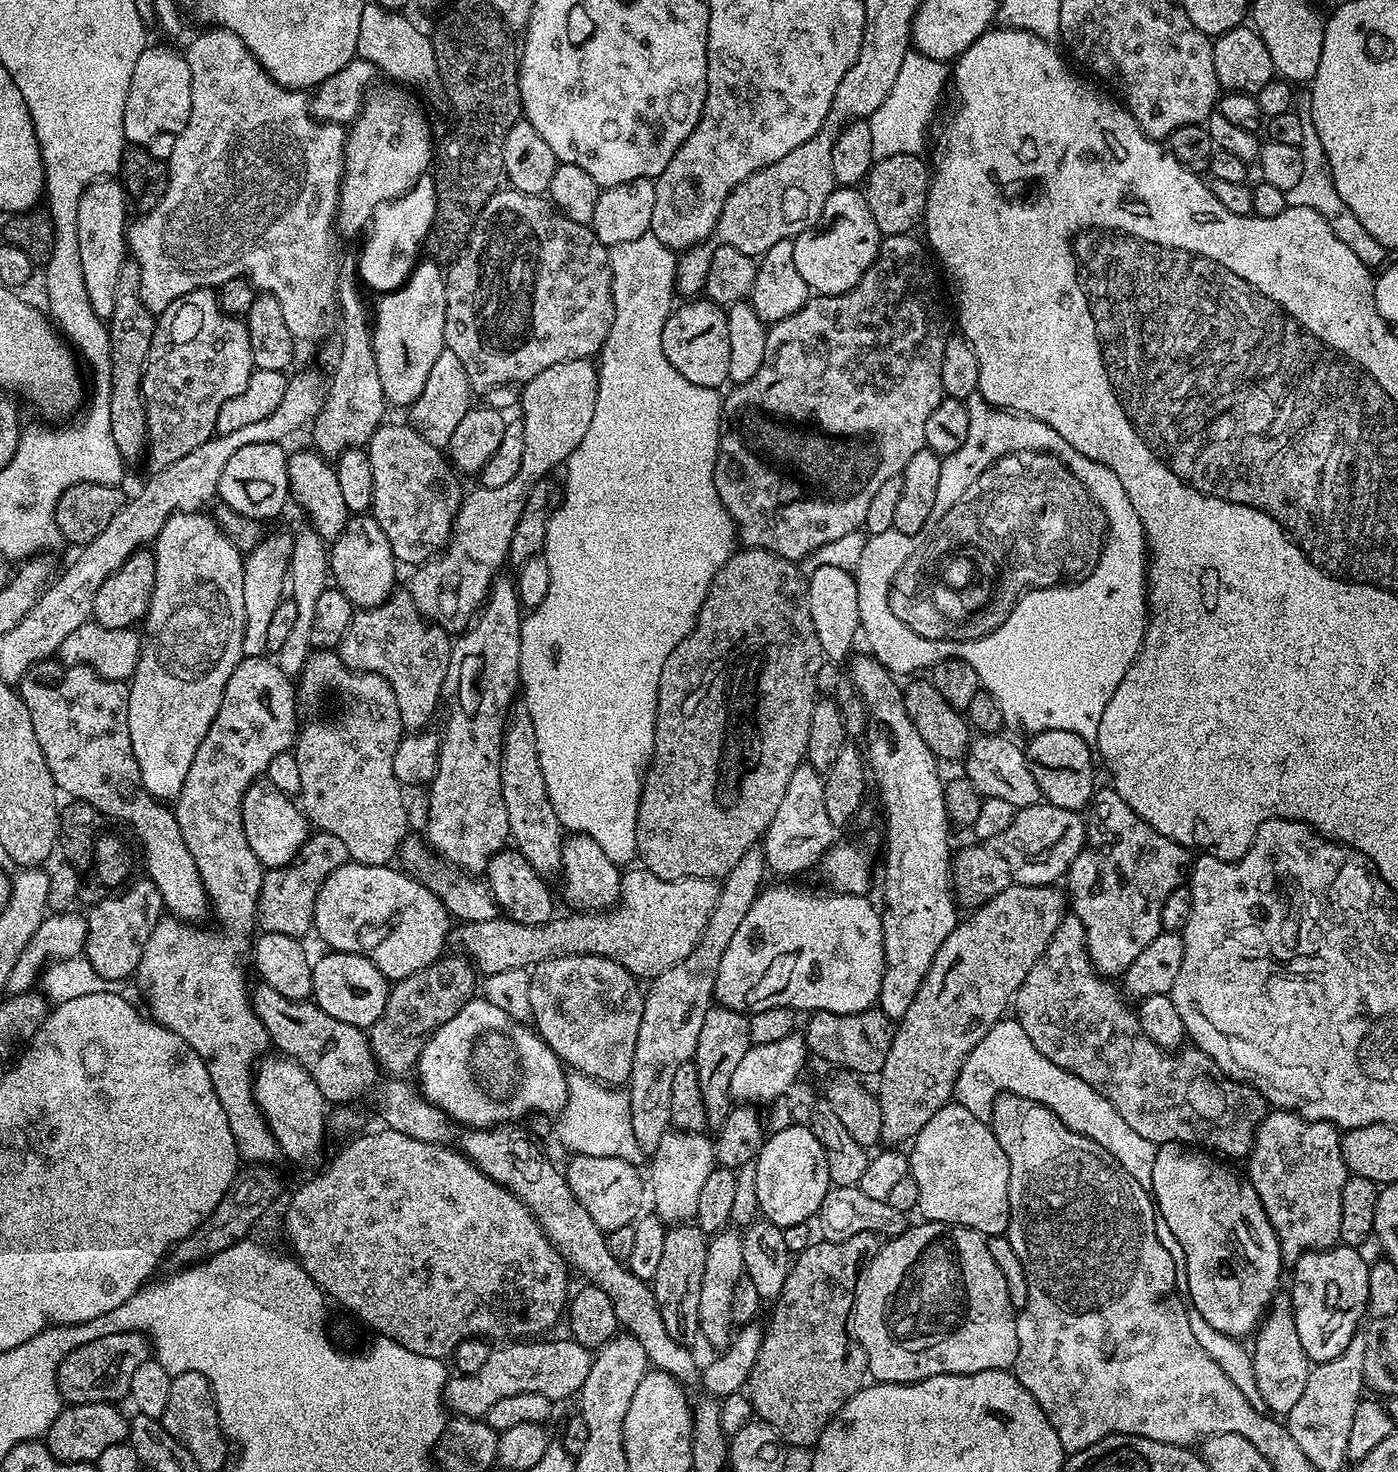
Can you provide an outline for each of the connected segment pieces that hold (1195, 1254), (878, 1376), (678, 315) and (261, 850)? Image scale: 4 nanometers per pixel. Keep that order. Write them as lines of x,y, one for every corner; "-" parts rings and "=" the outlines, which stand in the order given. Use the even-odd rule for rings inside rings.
1161,1144
1154,1158
1150,1195
1163,1227
1172,1231
1184,1251
1182,1272
1188,1275
1191,1307
1214,1330
1233,1338
1251,1337
1278,1294
1280,1243
1254,1186
1219,1162
1224,1163
1204,1150
=
931,1222
919,1223
913,1223
904,1229
902,1235
893,1236
887,1242
881,1243
878,1254
859,1271
848,1323
855,1343
857,1340
861,1350
864,1351
863,1359
866,1361
867,1375
873,1381
882,1384
916,1384
920,1380
942,1374
978,1374
982,1370
1011,1369
1018,1358
1018,1326
1016,1325
1018,1312
1010,1302
1010,1294
1006,1294
1006,1278
1002,1278
1002,1270
998,1270
994,1258
990,1258
987,1239
978,1232
970,1231
969,1228
=
707,298
684,302
681,308
679,305
669,316
662,330
662,350
666,350
670,366
674,366
674,370
678,370
682,378
694,382
694,386
719,389
720,384
727,385
730,370
730,330
727,311
=
267,778
257,779
242,798
240,807
242,826
246,830
246,842
260,859
265,869
281,868
294,859
298,850
310,835
310,823
299,803
291,795
271,784

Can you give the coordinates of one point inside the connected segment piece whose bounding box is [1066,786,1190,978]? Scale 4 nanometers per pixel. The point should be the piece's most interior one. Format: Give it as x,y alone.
1116,886

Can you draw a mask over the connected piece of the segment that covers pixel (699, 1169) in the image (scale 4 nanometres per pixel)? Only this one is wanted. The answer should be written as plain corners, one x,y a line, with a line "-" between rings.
670,1130
662,1134
662,1142
658,1142
658,1150
650,1158
652,1164
650,1200
656,1203
655,1215
668,1218
672,1212
673,1221
695,1221
698,1194
702,1194
702,1186
706,1183
706,1178
710,1178
712,1169
717,1167
713,1141
709,1137
707,1140
704,1135
703,1131
681,1132
679,1130

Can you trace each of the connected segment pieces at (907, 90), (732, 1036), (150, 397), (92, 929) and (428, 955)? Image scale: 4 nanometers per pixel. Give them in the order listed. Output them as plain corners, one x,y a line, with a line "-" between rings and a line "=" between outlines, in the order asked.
915,50
908,51
906,58
902,58
902,70
898,70
894,87
890,94
886,94
886,102
882,102
882,106
878,106
868,120
870,142
874,142
876,160
890,158
894,154
919,156
925,151
924,139
928,136
932,115
940,104
944,87
949,87
949,84
950,68
945,61
931,60
=
723,1006
708,1009
706,1018
702,1018
702,1030
698,1034
698,1046
694,1063
698,1070
698,1087
702,1090
702,1106
706,1106
707,1127
719,1130
722,1122
734,1107
730,1094
730,1081
738,1062
742,1062
746,1050
750,1047
748,1038
748,1016
=
195,288
190,294
170,302
166,310
156,316
156,329
150,338
150,350
144,363
144,377
142,378
142,394
144,395
144,409
146,410
146,426
148,427
148,447
146,449
146,461
152,472
161,472
170,462
178,462
178,458
186,458
190,450
195,450
197,446
202,446
202,442
212,439
217,435
216,423
218,422
218,410
222,410
225,402
230,402
234,394
242,394
246,390
246,382
250,382
254,371
254,358
250,354
250,334
248,325
243,319
234,317
222,310
219,295
211,288
=
141,878
133,888
127,888
91,905
86,912
88,930
83,955
90,966
94,966
98,974
102,974
102,978
113,982
124,980
135,973
142,958
142,950
146,946
146,938
150,938
154,926
165,911
162,894
158,894
158,886
154,886
152,880
=
353,862
338,866
326,878
326,882
322,882
312,915
315,935
320,935
331,951
370,958
370,962
374,962
374,966
378,966
378,970
382,970
390,982
406,978
441,959
446,952
444,944
446,948
450,940
450,917
443,902
421,880
394,867

